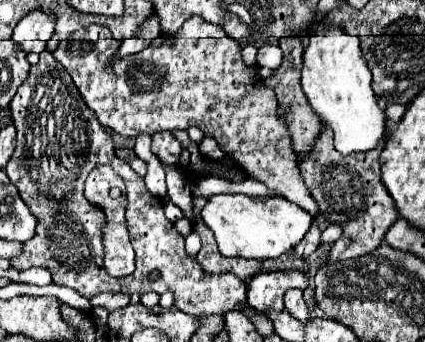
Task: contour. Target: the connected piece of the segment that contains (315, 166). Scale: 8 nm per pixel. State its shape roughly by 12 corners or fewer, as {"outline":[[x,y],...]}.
{"outline":[[323,128],[301,176],[343,228],[327,262],[369,254],[399,220],[383,142],[343,156]]}

